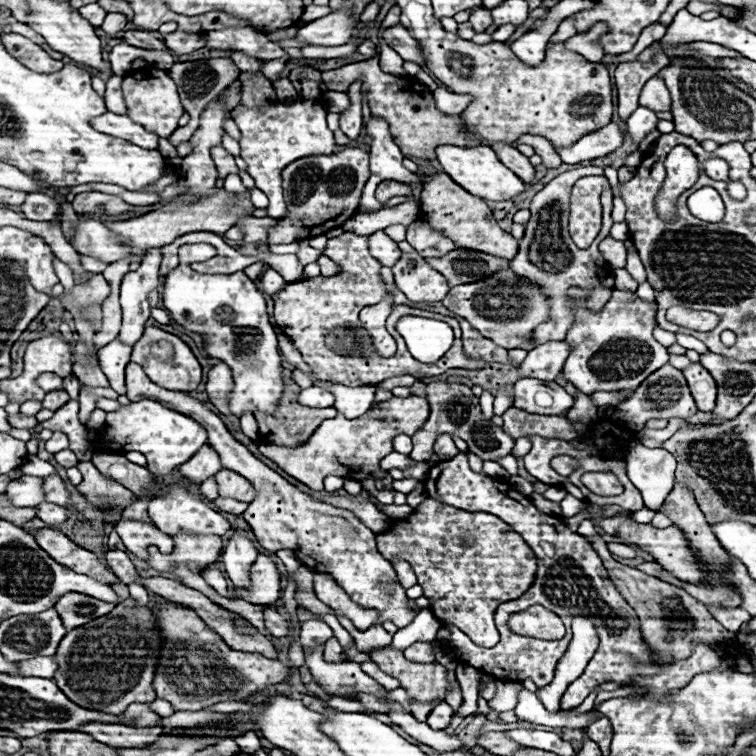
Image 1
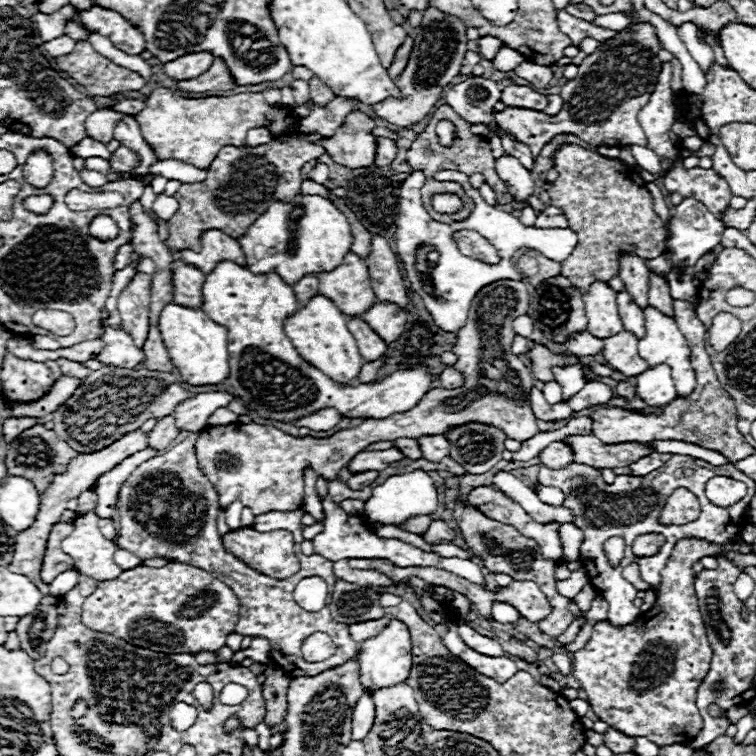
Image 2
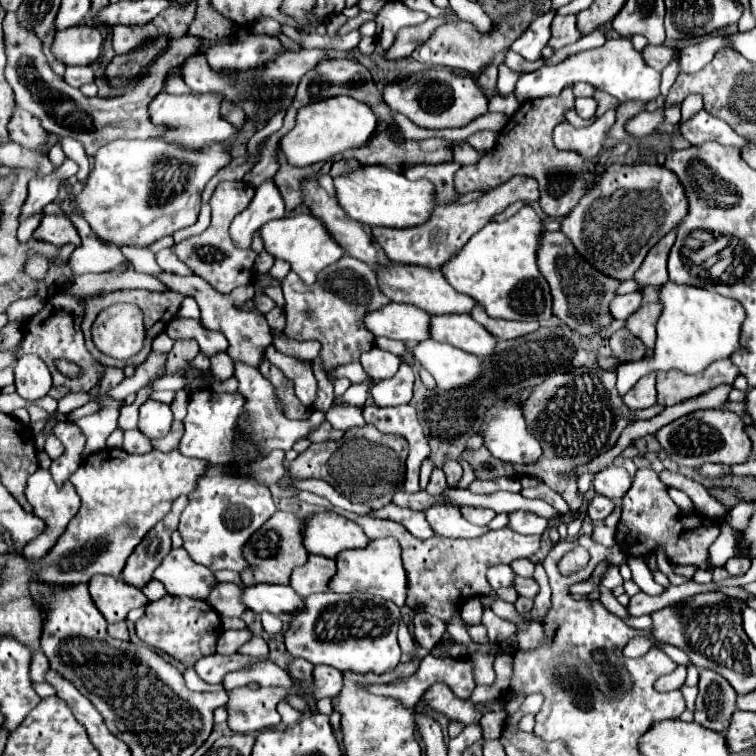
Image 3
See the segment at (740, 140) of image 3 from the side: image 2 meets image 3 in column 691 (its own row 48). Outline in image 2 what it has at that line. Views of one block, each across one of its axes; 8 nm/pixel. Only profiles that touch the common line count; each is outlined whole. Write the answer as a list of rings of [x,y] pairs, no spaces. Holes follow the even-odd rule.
[[[94,6],[78,14],[86,30],[106,36],[116,48],[124,50],[126,54],[144,52],[144,36],[136,30],[136,26],[128,24],[128,20],[124,20],[124,16],[120,16],[118,12]]]

